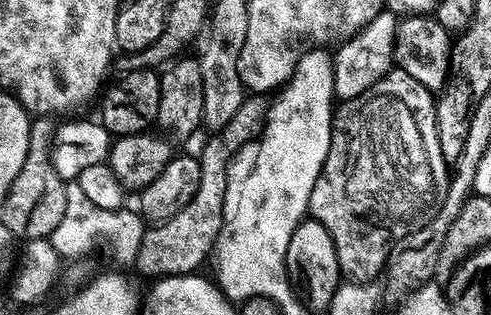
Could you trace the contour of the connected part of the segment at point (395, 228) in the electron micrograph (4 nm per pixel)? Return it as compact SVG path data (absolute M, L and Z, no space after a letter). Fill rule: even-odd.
M392 71L334 110L329 155L315 177L307 208L310 216L329 231L333 247L337 247L339 272L348 282L371 283L378 273L380 276L395 243L425 227L445 199L449 163L441 155L441 142L437 139L435 102L433 93L413 76Z

